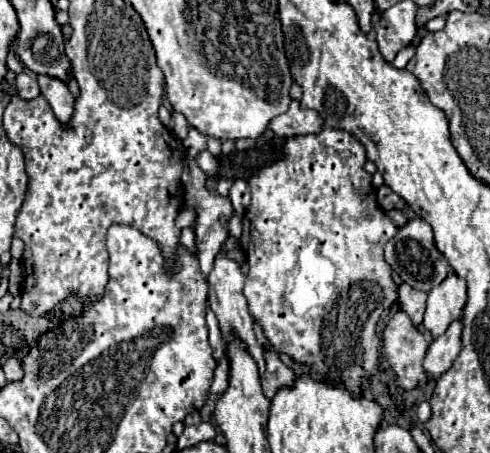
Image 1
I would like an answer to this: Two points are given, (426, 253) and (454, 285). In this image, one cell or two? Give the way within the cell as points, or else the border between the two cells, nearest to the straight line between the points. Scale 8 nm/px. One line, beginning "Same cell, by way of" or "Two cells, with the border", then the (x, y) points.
Two cells, with the border (427, 293), (430, 293), (430, 290), (437, 288), (446, 279), (446, 276), (448, 276), (448, 274), (451, 274), (452, 272)

